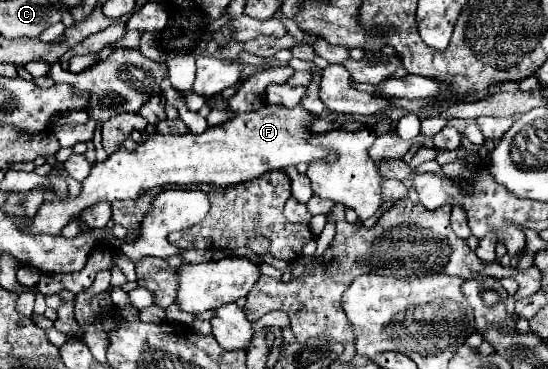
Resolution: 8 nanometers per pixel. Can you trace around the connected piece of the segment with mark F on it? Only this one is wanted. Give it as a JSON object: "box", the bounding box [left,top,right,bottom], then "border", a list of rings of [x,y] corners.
{"box":[29,106,333,234],"border":[[[261,106],[251,112],[235,114],[229,122],[221,126],[211,126],[203,134],[153,134],[137,150],[117,150],[105,162],[95,164],[89,178],[83,182],[83,192],[77,198],[69,194],[59,198],[55,192],[47,190],[45,202],[37,212],[37,218],[33,218],[33,226],[29,226],[29,230],[59,234],[61,228],[67,222],[75,220],[85,206],[91,206],[101,200],[135,200],[155,186],[231,186],[259,178],[265,172],[297,166],[299,162],[309,164],[313,160],[327,160],[329,164],[333,164],[333,152],[309,142],[313,136],[309,126],[315,118],[317,116],[305,110],[303,106]]]}

